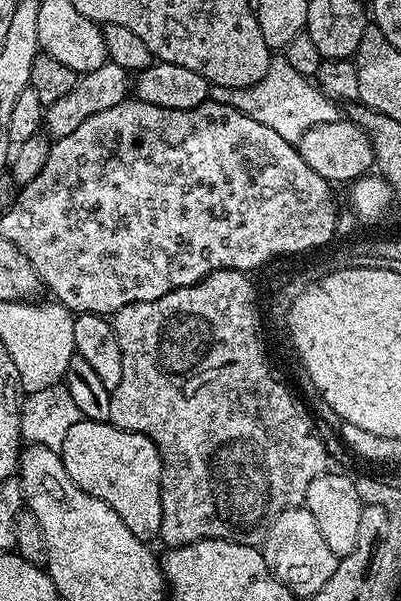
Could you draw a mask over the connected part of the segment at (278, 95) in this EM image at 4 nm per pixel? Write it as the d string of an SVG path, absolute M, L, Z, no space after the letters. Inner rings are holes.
M273 57L266 76L255 85L249 87L211 85L209 99L217 104L231 105L232 108L247 113L249 117L255 117L259 125L275 129L279 137L290 141L299 139L302 132L312 127L314 123L328 123L338 114L338 104L306 76L295 73L295 69L291 69L291 65L284 57Z

